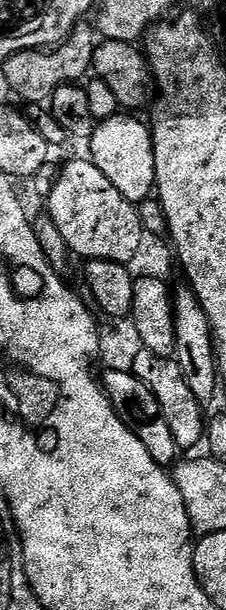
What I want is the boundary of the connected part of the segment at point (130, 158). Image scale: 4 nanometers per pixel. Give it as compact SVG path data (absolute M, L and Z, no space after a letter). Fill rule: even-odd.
M121 112L106 120L97 122L92 137L87 139L87 153L90 161L130 200L133 204L141 204L148 197L153 197L156 188L156 165L154 164L154 144L152 132L147 121L144 122L132 112Z

